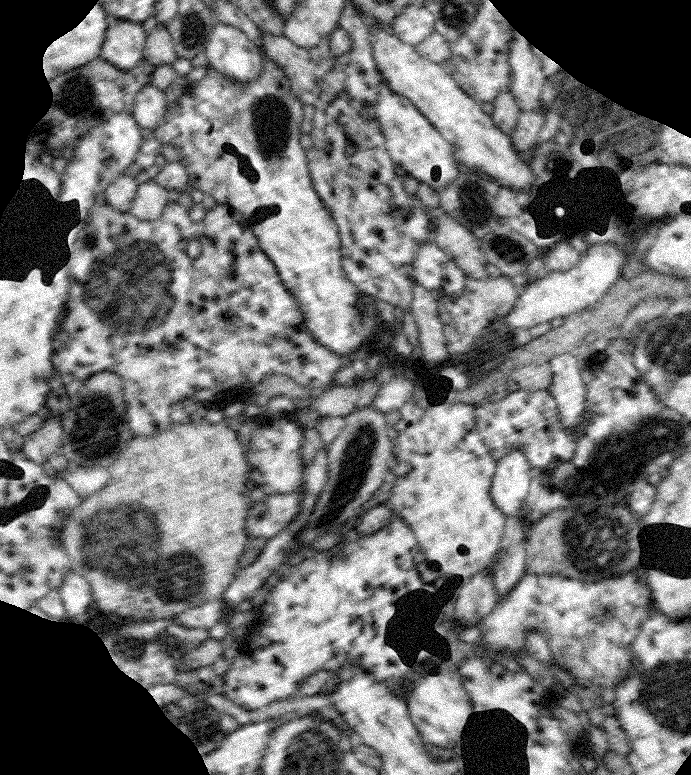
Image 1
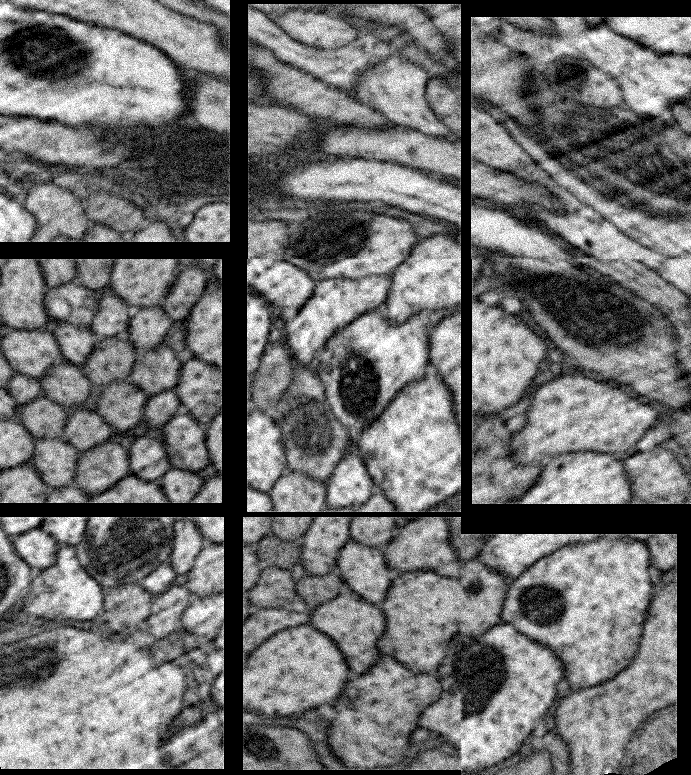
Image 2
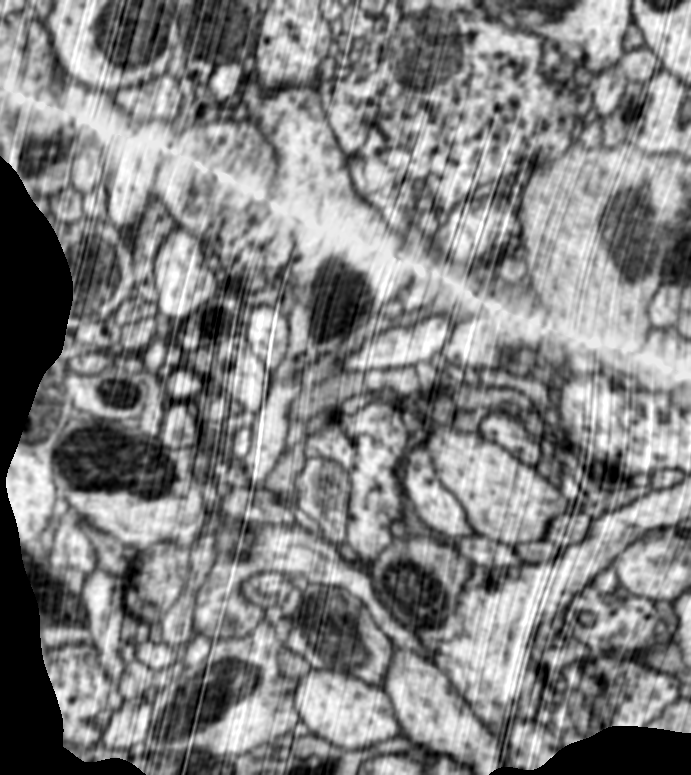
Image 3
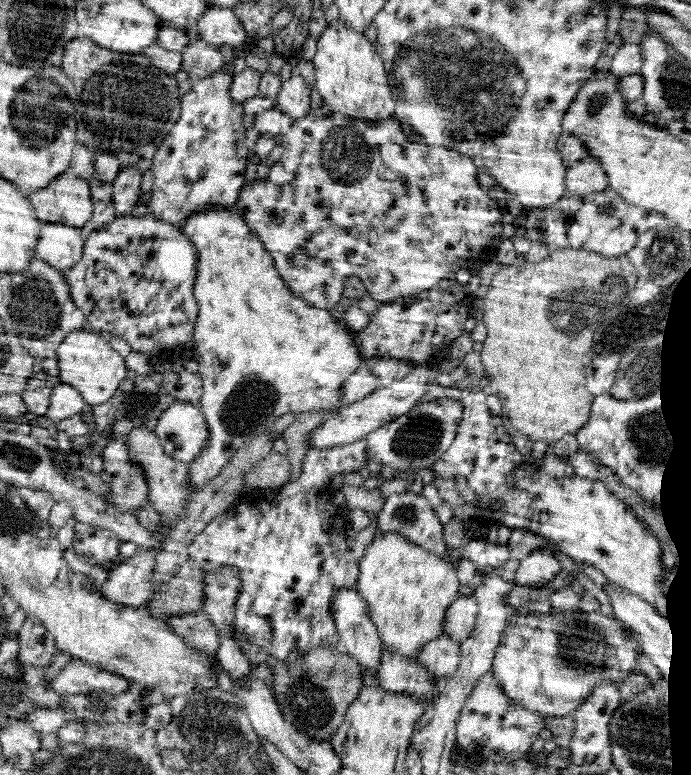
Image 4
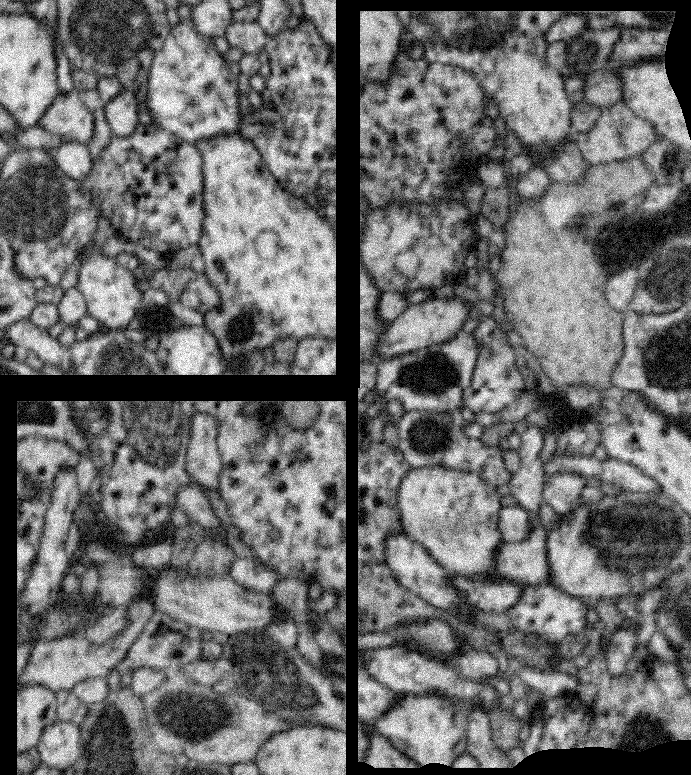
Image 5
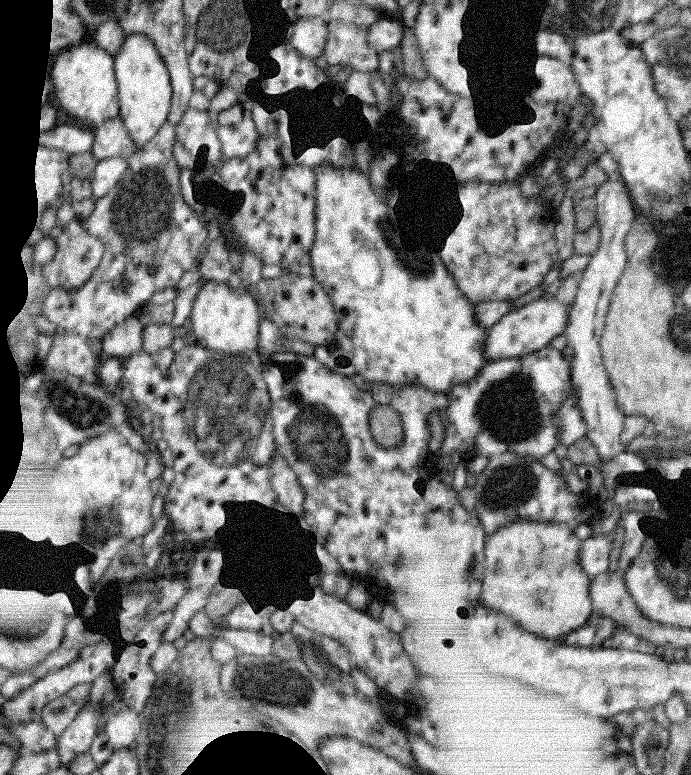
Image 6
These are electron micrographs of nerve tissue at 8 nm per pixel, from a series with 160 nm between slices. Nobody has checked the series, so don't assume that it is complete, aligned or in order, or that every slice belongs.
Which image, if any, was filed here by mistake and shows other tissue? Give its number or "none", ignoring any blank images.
2

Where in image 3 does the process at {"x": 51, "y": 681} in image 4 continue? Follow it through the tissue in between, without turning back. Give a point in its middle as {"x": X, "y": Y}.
{"x": 267, "y": 590}

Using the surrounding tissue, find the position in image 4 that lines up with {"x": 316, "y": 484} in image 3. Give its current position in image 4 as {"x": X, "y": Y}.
{"x": 209, "y": 582}

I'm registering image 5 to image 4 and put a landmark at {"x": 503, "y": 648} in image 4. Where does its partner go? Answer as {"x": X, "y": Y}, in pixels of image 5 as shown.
{"x": 540, "y": 544}

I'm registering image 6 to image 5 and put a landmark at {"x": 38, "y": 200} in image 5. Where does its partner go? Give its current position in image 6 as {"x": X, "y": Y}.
{"x": 146, "y": 210}

